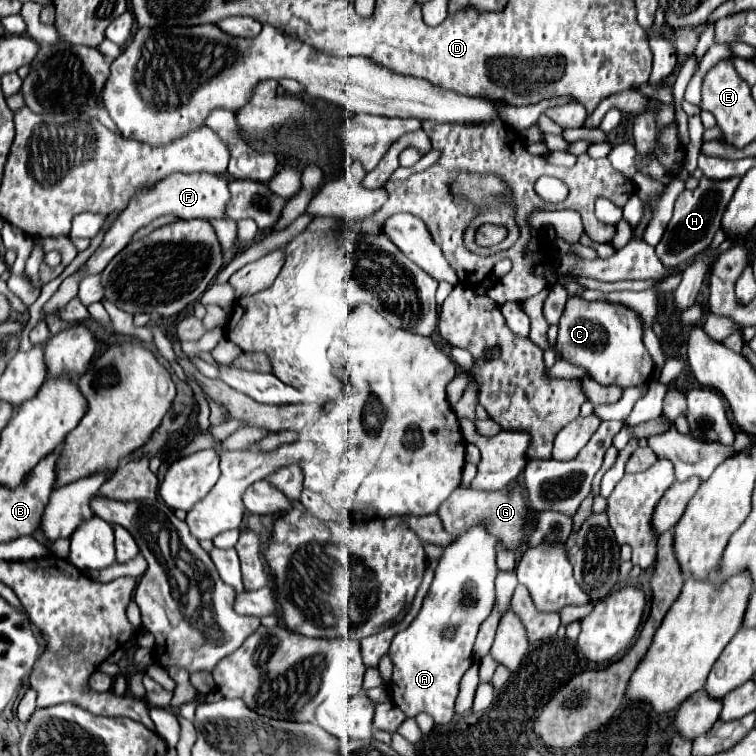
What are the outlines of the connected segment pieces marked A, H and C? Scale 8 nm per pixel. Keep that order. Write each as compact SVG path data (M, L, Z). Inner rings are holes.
M483 523L453 539L435 567L435 579L419 615L393 639L389 649L393 659L389 691L393 703L403 709L407 717L415 717L419 711L425 711L437 725L453 721L459 681L471 665L471 649L477 629L489 617L495 603L497 547L499 539L489 535L489 529ZM449 625L457 625L457 633L451 641L441 637L441 629Z
M701 179L699 187L695 191L683 191L675 203L675 211L673 211L673 219L667 225L667 231L661 239L661 243L655 247L657 257L667 265L679 265L685 259L689 259L691 255L695 255L697 251L703 251L711 241L715 231L721 227L721 217L723 211L737 187L739 179L727 179L727 181L711 181L711 179Z
M571 297L559 319L555 351L559 359L583 367L601 385L633 387L649 383L655 371L655 363L643 345L641 315L631 307L607 301L581 301L579 297Z

